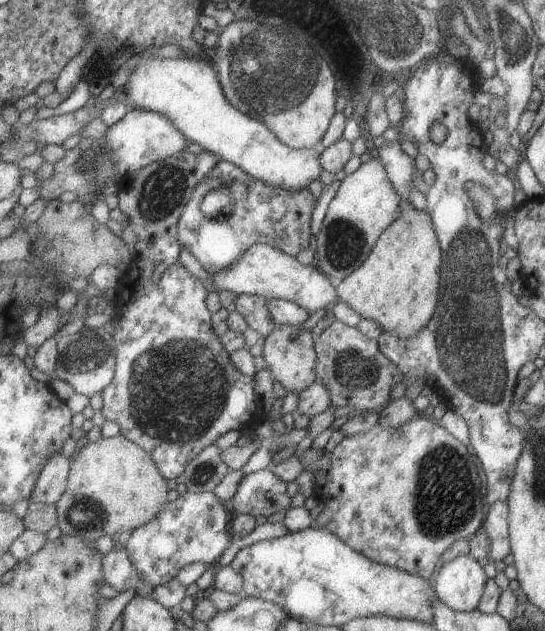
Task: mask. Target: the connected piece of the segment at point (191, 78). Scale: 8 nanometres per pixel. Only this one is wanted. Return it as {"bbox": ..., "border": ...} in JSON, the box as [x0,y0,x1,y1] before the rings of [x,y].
{"bbox":[126,57,323,190],"border":[[[203,57],[148,58],[134,67],[127,81],[126,96],[132,108],[145,109],[164,114],[171,119],[189,142],[198,143],[203,150],[211,151],[226,161],[231,161],[246,170],[251,176],[274,187],[287,190],[308,189],[323,174],[322,153],[319,148],[294,149],[285,144],[261,120],[233,106],[221,86],[219,73],[212,61]]]}

